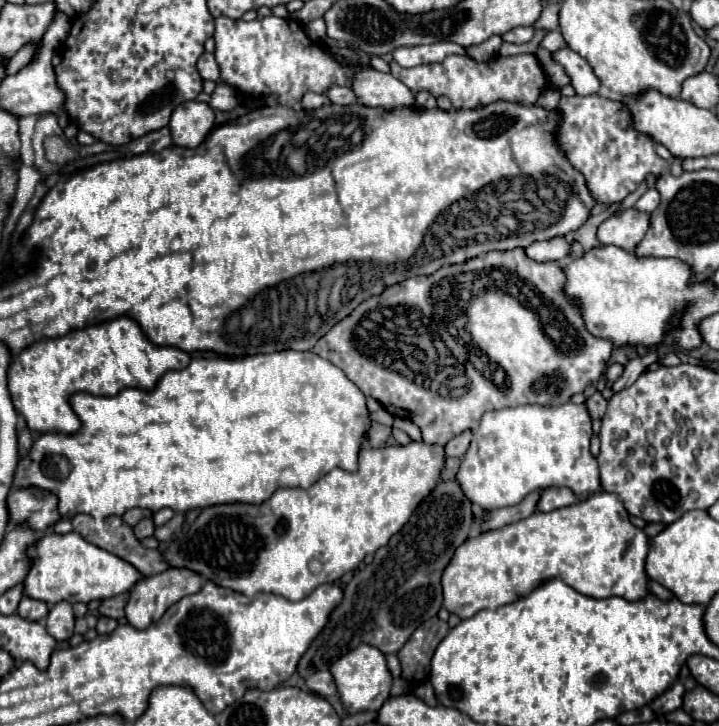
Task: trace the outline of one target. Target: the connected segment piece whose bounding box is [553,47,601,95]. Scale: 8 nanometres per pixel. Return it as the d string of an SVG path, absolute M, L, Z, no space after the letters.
M569 47L559 49L553 53L553 59L563 65L563 69L567 71L567 75L571 77L571 85L575 87L577 95L593 95L599 91L601 81L597 79L593 67L587 63L587 59L583 59L579 53L571 51Z

